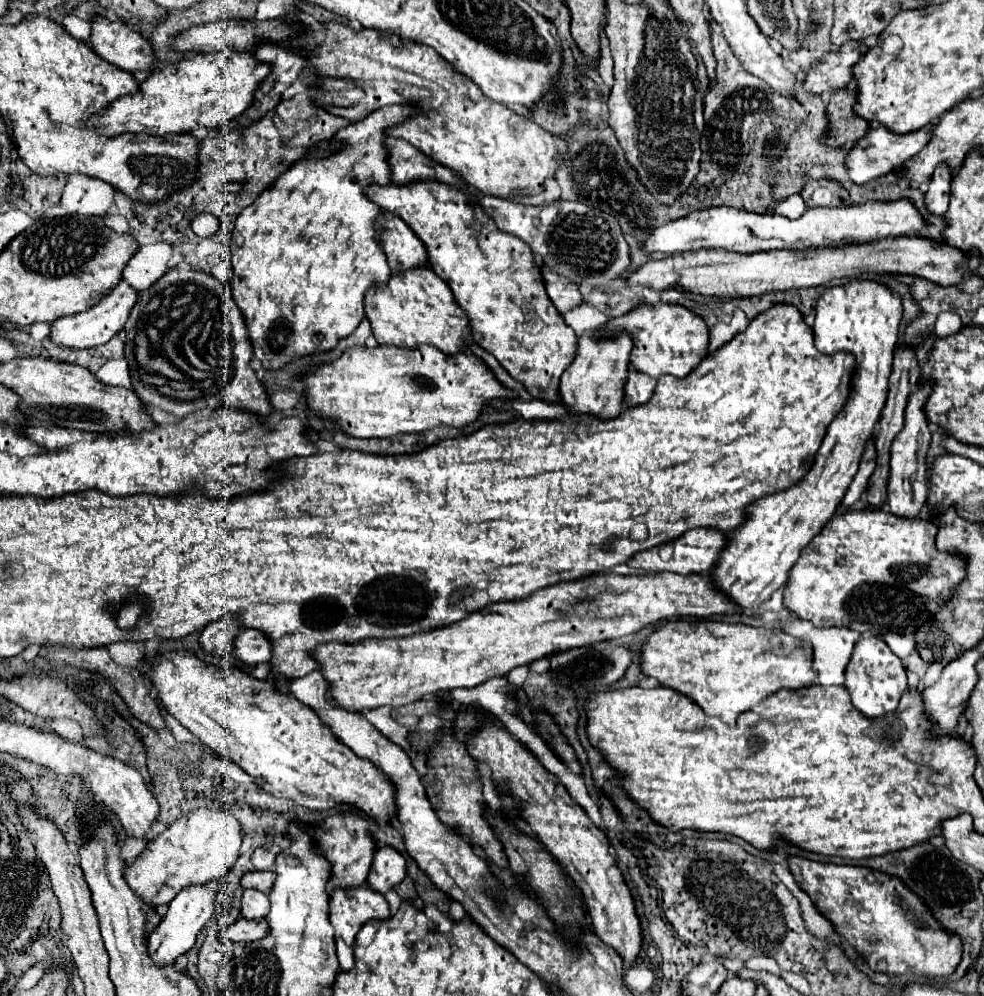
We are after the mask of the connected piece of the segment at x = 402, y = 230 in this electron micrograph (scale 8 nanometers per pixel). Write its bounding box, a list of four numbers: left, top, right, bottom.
[382,212,428,272]

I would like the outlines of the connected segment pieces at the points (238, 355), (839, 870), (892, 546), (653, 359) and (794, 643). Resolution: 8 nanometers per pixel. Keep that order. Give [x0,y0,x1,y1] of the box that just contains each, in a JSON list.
[[124,268,274,420],[788,856,962,976],[784,510,966,636],[602,304,710,378],[640,620,818,724]]

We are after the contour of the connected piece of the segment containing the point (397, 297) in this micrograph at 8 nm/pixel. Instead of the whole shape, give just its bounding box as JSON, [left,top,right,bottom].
[366,270,472,354]

